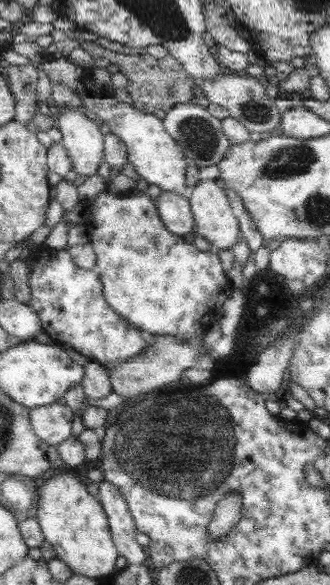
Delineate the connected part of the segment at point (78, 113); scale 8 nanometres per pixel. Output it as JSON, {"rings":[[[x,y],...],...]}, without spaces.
{"rings":[[[81,108],[55,112],[57,129],[62,134],[61,141],[73,160],[73,169],[85,178],[99,173],[104,160],[106,135],[93,121],[93,116]]]}

